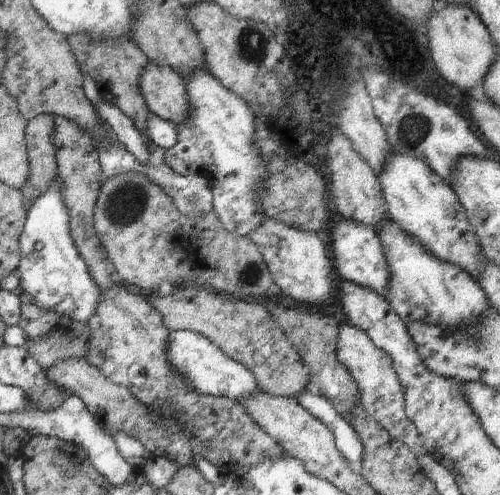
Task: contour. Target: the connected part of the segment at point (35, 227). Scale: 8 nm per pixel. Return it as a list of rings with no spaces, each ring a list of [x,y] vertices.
[[[58,178],[31,205],[18,241],[20,257],[16,272],[20,277],[19,291],[28,295],[30,301],[42,309],[56,312],[72,321],[87,323],[96,311],[101,291],[75,248],[70,233],[70,216],[62,201]]]

